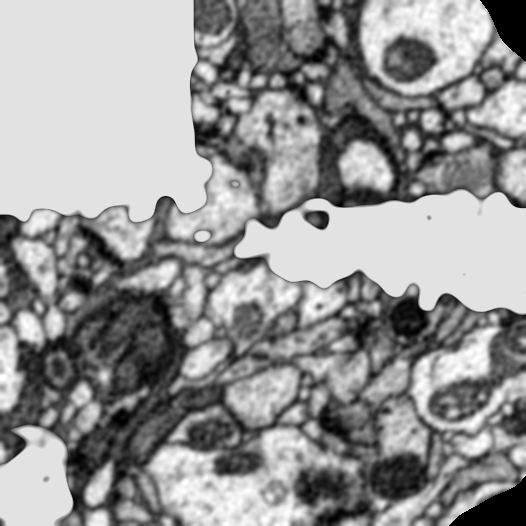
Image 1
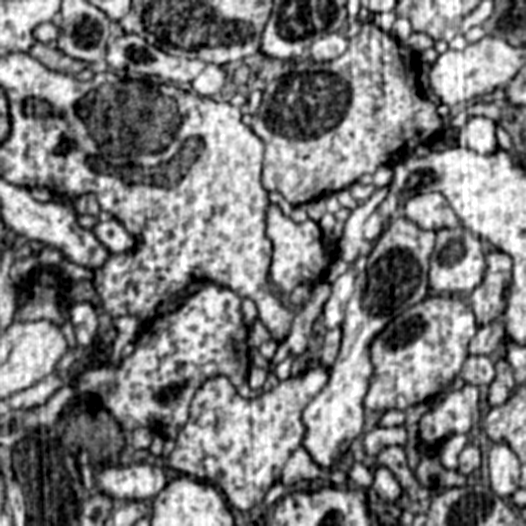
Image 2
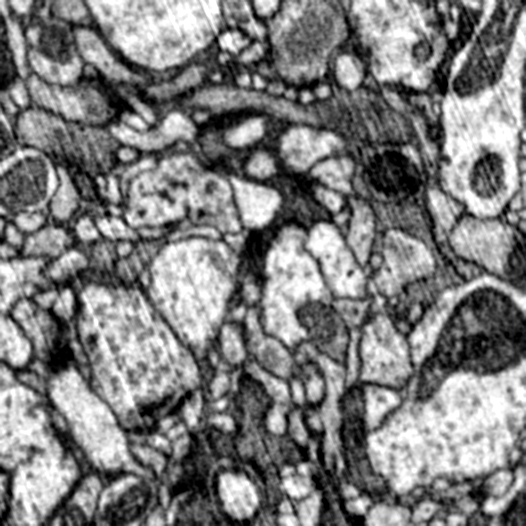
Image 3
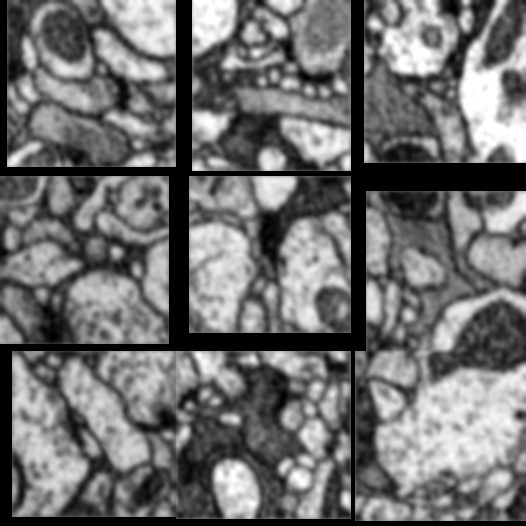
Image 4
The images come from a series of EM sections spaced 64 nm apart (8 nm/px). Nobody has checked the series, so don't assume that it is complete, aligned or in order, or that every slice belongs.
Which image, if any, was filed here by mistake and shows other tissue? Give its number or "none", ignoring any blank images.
2

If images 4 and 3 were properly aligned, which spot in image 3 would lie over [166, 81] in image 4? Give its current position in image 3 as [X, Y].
[159, 90]

